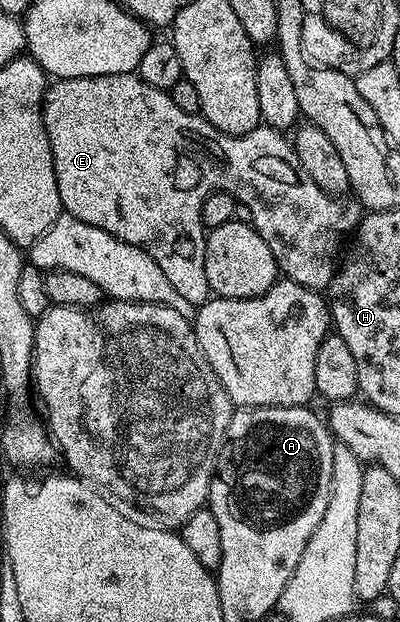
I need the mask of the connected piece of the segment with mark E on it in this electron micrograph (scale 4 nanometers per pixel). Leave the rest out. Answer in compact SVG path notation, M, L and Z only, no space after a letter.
M133 73L54 80L46 88L45 102L41 105L41 110L43 111L43 123L47 127L47 139L53 148L53 166L55 167L55 179L59 183L62 210L83 223L91 223L91 227L99 227L103 231L123 239L123 243L131 243L135 247L147 251L147 255L151 255L151 259L155 259L155 263L159 263L159 268L163 271L163 275L167 275L168 281L174 285L175 291L179 291L179 295L183 295L183 299L187 299L187 303L195 306L203 304L211 296L205 266L207 230L201 218L203 199L207 199L209 193L229 193L237 198L244 208L246 205L251 212L257 213L258 222L256 221L256 224L263 227L265 241L273 249L278 270L283 271L288 280L297 281L303 287L318 291L328 290L331 279L337 271L343 246L350 234L356 230L357 222L363 216L362 206L356 200L334 199L311 180L311 175L307 175L307 171L303 171L303 167L299 163L299 155L293 149L292 140L282 130L273 129L270 125L262 123L251 132L243 134L242 137L228 137L223 131L215 128L210 121L206 121L204 117L181 110L169 98L166 90L151 87L151 83L143 83L143 79Z

